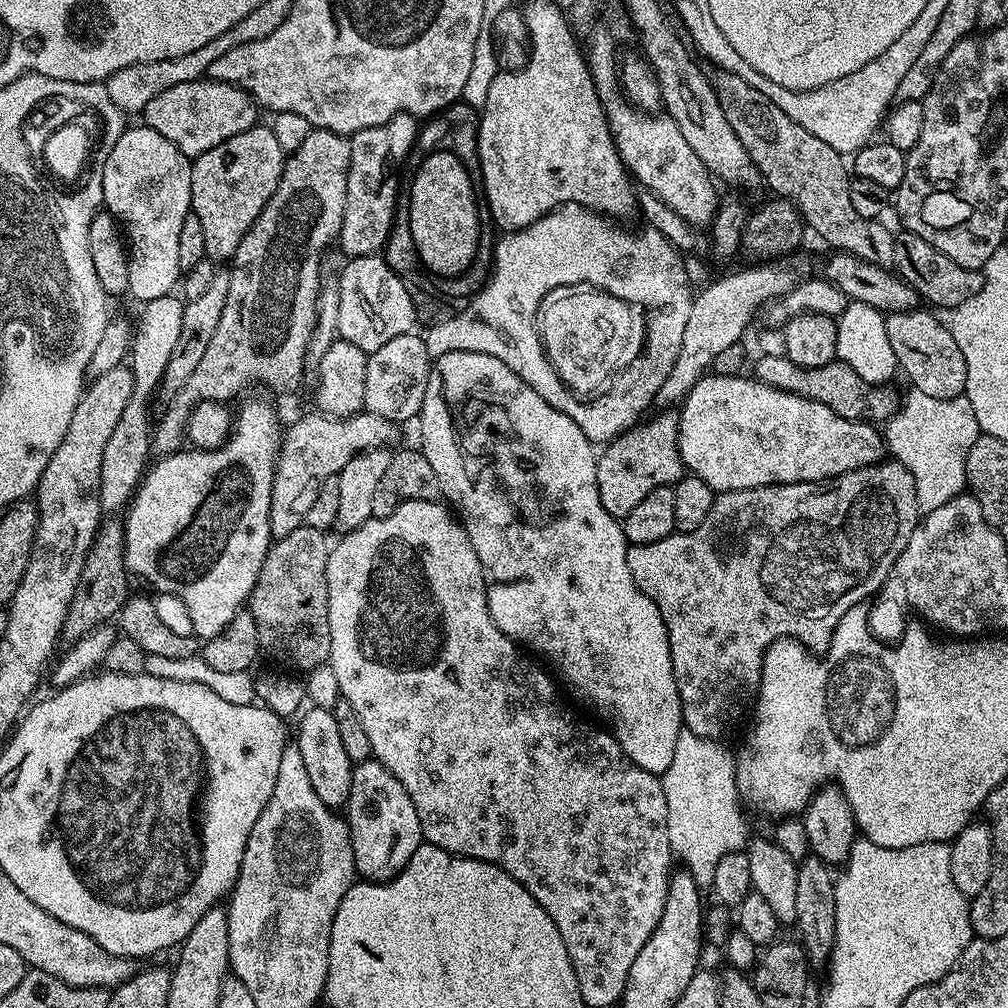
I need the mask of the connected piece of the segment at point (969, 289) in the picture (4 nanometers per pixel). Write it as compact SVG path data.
M897 231L894 236L894 262L892 268L901 280L920 295L921 301L929 300L940 308L951 310L957 308L966 298L970 298L984 284L983 275L979 271L958 266L946 252L940 252L930 242L918 238L913 232Z

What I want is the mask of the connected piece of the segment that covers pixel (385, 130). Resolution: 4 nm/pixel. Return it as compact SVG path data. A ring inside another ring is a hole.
M399 112L390 122L382 126L367 128L361 132L353 132L350 139L350 170L346 178L346 206L344 221L340 227L338 248L345 252L345 257L374 256L388 243L388 235L392 229L393 220L397 219L396 191L400 188L400 163L413 151L418 131L417 117Z

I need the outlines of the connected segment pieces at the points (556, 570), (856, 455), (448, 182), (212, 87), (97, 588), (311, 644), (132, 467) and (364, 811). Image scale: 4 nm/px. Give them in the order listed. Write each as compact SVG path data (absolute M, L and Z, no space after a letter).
M470 350L442 354L432 360L432 369L426 382L426 398L422 402L422 410L418 417L419 424L419 451L424 453L426 462L430 462L434 475L438 477L441 497L454 509L455 515L464 525L466 534L474 545L474 554L478 554L478 562L482 562L482 578L486 582L486 606L490 610L490 618L494 618L494 626L498 626L498 630L502 630L502 634L509 636L521 649L529 653L537 652L541 656L539 659L551 669L555 679L561 685L564 683L578 699L585 700L602 719L609 720L612 723L610 731L628 755L629 760L633 760L637 766L647 772L664 773L666 766L670 766L670 761L674 759L674 746L678 743L678 734L682 727L680 695L672 673L666 622L662 622L662 614L658 614L658 606L654 606L654 602L650 602L650 598L646 598L646 594L638 590L630 574L628 565L630 545L624 537L621 521L606 514L598 498L596 485L598 452L592 441L586 438L586 434L582 434L582 430L578 430L574 418L566 418L562 410L554 410L554 406L550 406L550 402L546 402L546 398L542 398L542 394L535 392L529 384L522 382L522 378L518 378L518 374L514 374L514 370L510 370L510 366L502 362L502 358L494 358L494 354L478 354Z
M705 374L684 397L678 408L676 445L680 461L691 475L702 478L706 486L719 494L757 488L767 484L811 484L830 480L871 464L879 464L886 456L886 445L879 427L863 420L847 420L822 402L802 398L766 386L747 375L717 376Z
M429 152L423 157L420 169L412 176L412 185L408 188L408 229L414 238L419 263L424 264L436 275L436 278L461 276L471 265L475 250L478 249L479 218L476 209L478 192L474 181L462 166L462 162L453 152Z
M205 78L194 82L178 82L178 86L162 90L158 98L150 98L144 107L142 119L147 127L158 130L162 138L174 142L184 156L195 158L206 150L214 150L214 146L226 142L226 138L234 138L234 134L257 127L256 112L256 101L237 84Z
M108 518L101 523L100 529L96 531L96 536L92 540L92 548L88 551L80 575L80 584L76 588L64 619L63 639L75 642L90 630L111 621L130 595L128 583L130 583L128 567L124 564L124 526L119 519Z
M301 526L279 537L268 549L262 570L258 570L258 582L254 582L254 590L248 596L246 605L254 618L254 626L258 626L260 652L285 664L285 669L296 674L307 674L329 663L326 566L330 540L324 536L327 535L319 528Z
M169 294L162 298L143 301L140 312L140 321L134 324L132 342L130 345L130 367L132 370L132 393L126 402L126 410L122 410L122 418L114 426L110 438L106 442L102 453L102 474L98 478L98 502L100 511L104 514L116 514L116 511L125 509L132 497L135 496L140 481L144 479L144 473L149 467L150 453L152 452L152 432L150 431L150 420L148 424L148 399L152 391L161 385L166 370L166 362L170 362L170 354L174 354L174 345L178 343L178 337L182 331L182 310L185 301L179 295Z
M375 758L364 760L353 767L350 794L346 805L346 823L352 839L357 877L368 882L392 880L403 870L406 862L410 862L414 850L418 850L418 846L422 843L418 810L414 810L414 802L410 802L410 794L402 790L402 782L398 782L398 778L394 778L394 774L390 774L390 770L386 770L386 766L382 766Z

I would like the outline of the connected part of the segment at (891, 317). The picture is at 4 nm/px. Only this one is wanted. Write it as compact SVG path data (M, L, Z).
M917 310L914 312L893 312L885 315L886 338L890 338L890 346L894 346L896 362L901 373L908 375L908 384L922 390L922 394L930 394L930 398L954 398L964 395L966 386L966 362L962 358L962 350L958 350L958 342L954 342L954 334L947 323L944 324L936 316Z

